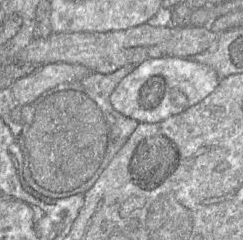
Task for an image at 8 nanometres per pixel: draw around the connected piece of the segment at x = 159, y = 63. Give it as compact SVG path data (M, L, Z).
M151 59L137 65L116 85L110 103L118 113L139 124L161 123L202 102L215 91L220 80L212 68L192 59Z

